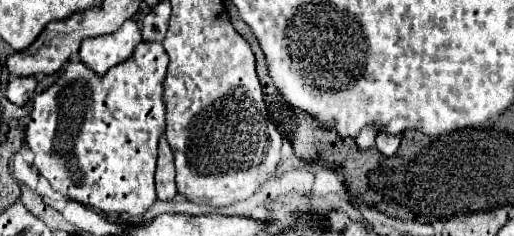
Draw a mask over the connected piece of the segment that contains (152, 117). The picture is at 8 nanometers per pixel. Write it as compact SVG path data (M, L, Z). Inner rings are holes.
M142 41L132 57L108 69L104 77L92 73L82 61L70 63L58 81L38 93L32 105L32 121L26 127L26 141L34 153L34 167L46 177L56 193L78 201L102 213L120 213L142 217L156 203L156 159L158 141L166 129L164 111L164 73L168 71L168 53L162 43Z

